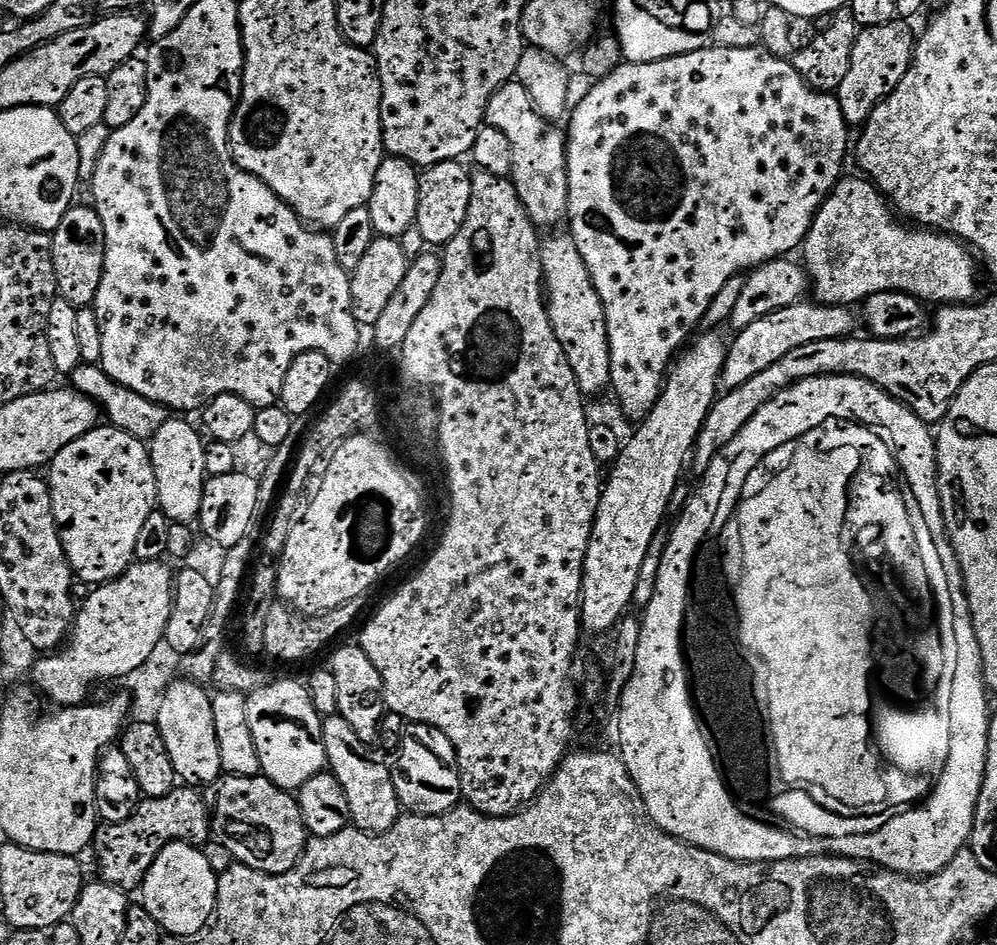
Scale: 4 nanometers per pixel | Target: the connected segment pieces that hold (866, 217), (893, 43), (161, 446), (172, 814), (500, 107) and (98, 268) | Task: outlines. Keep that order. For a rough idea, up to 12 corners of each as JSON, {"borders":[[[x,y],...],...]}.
{"borders":[[[871,180],[825,198],[802,245],[815,303],[981,295],[973,249],[902,222]],[[907,19],[856,33],[838,99],[862,126],[906,78]],[[169,418],[150,441],[159,511],[199,517],[205,437]],[[199,787],[148,798],[94,841],[99,879],[139,889],[170,843],[204,846]],[[513,78],[485,125],[506,134],[510,179],[537,229],[568,218],[568,141]],[[95,207],[51,233],[59,295],[95,305],[106,234]]]}

